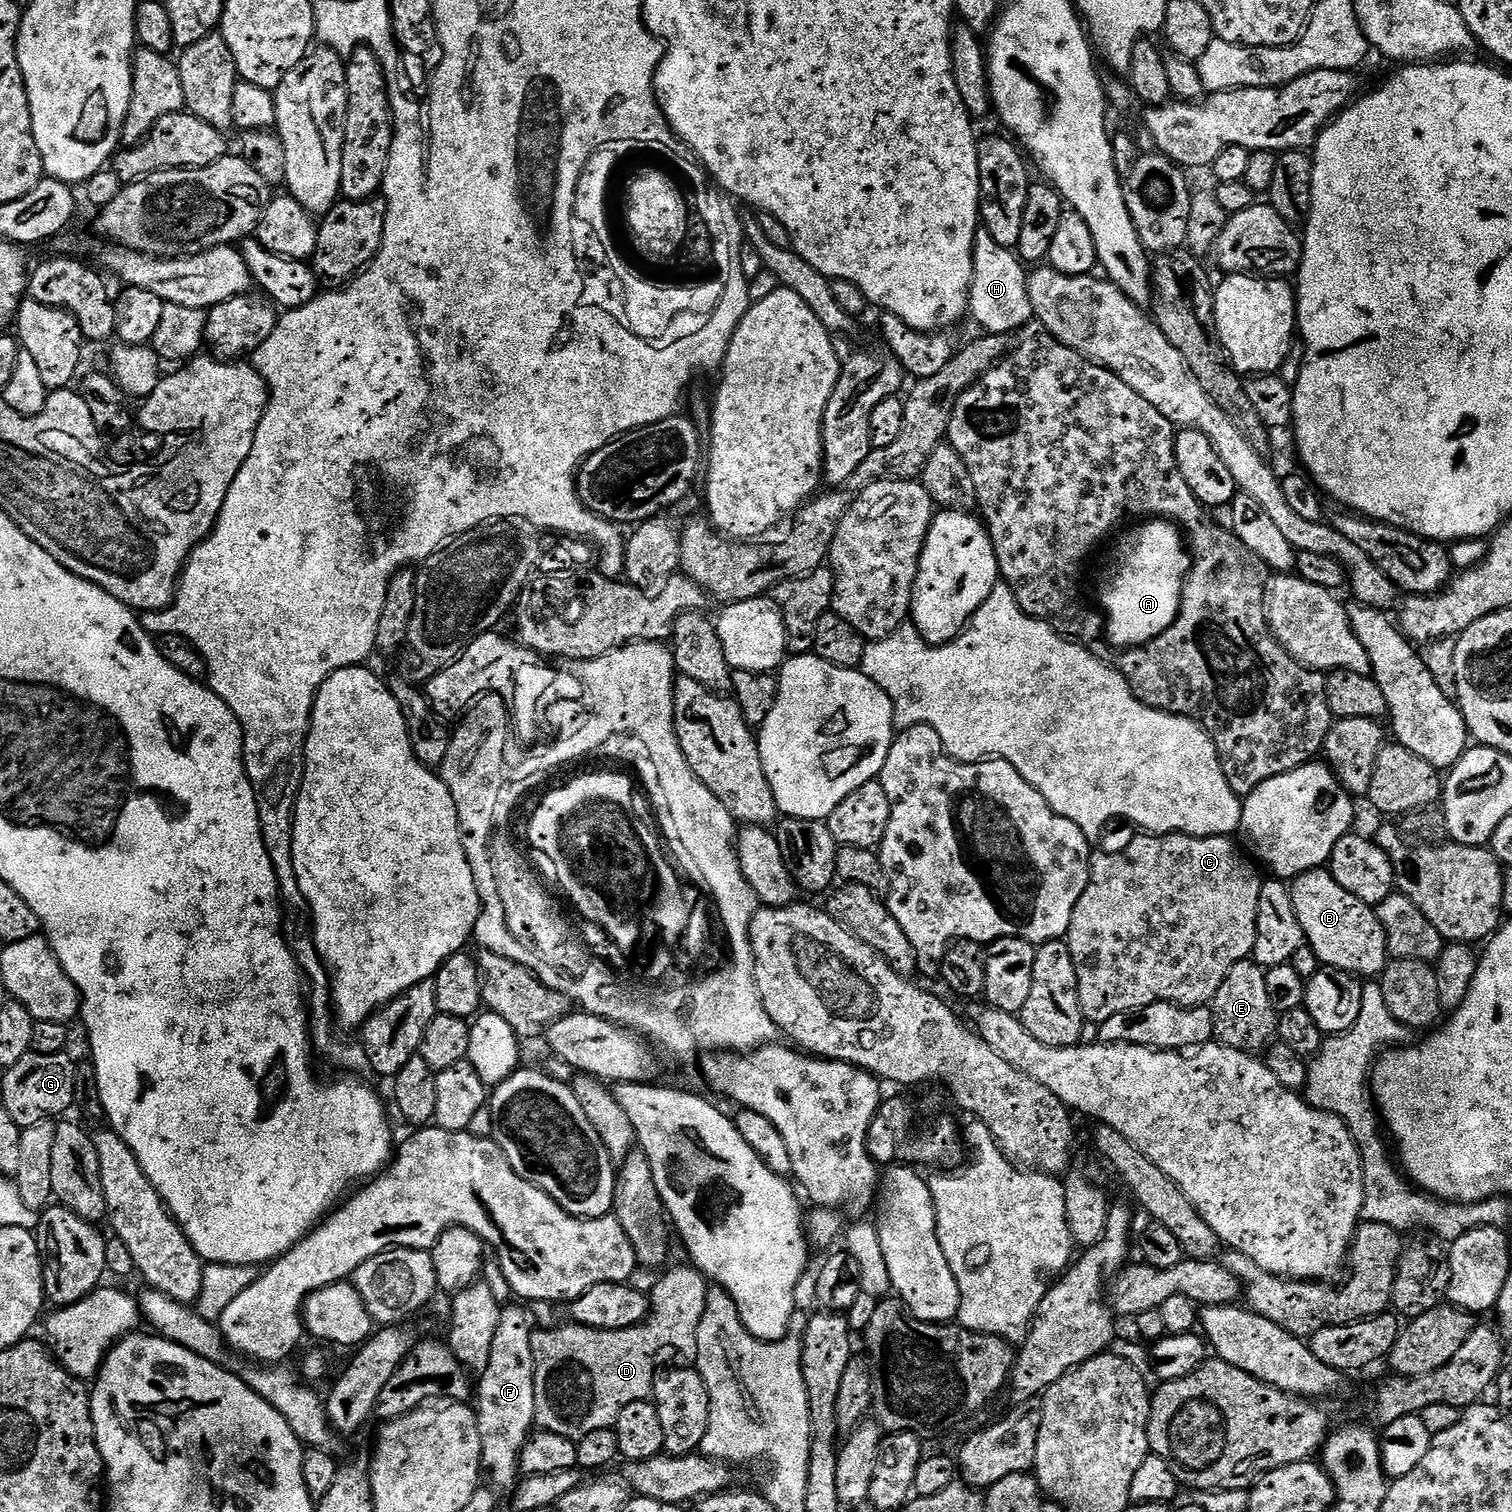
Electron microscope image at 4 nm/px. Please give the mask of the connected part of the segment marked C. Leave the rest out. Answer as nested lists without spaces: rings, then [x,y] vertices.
[[[1179,834],[1136,835],[1140,836],[1134,837],[1121,852],[1097,851],[1093,855],[1088,885],[1086,890],[1082,890],[1082,898],[1078,898],[1078,906],[1074,906],[1074,914],[1070,918],[1068,927],[1066,943],[1070,950],[1070,958],[1074,962],[1074,974],[1078,978],[1078,1002],[1085,1021],[1092,1023],[1093,1020],[1093,1025],[1096,1026],[1106,1022],[1106,1018],[1114,1018],[1114,1014],[1137,1012],[1140,1008],[1154,1006],[1158,1002],[1180,1004],[1183,1008],[1211,1005],[1214,994],[1218,994],[1218,986],[1226,982],[1226,974],[1230,974],[1230,970],[1234,970],[1238,962],[1251,957],[1256,941],[1258,898],[1262,880],[1261,877],[1256,877],[1257,865],[1249,859],[1245,849],[1239,843],[1235,844],[1235,839],[1227,836],[1182,836]]]

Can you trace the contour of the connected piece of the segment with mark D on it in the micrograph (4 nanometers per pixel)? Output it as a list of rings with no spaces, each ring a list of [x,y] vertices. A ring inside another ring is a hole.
[[[691,1266],[685,1268],[669,1267],[667,1271],[659,1277],[657,1285],[650,1293],[650,1307],[648,1309],[648,1319],[645,1323],[635,1324],[633,1328],[623,1328],[622,1330],[602,1330],[601,1328],[591,1328],[585,1324],[568,1322],[568,1325],[557,1326],[547,1330],[536,1330],[532,1333],[532,1353],[534,1354],[534,1406],[536,1407],[536,1424],[545,1432],[553,1432],[562,1438],[573,1442],[581,1440],[586,1434],[591,1434],[593,1430],[602,1430],[603,1428],[612,1428],[615,1425],[618,1414],[630,1406],[630,1402],[639,1400],[648,1400],[652,1394],[652,1383],[656,1381],[658,1367],[656,1368],[656,1355],[663,1348],[680,1348],[680,1352],[685,1356],[685,1361],[695,1361],[696,1351],[698,1350],[698,1325],[702,1322],[702,1314],[706,1314],[706,1298],[710,1281],[708,1277],[702,1275],[700,1271]]]

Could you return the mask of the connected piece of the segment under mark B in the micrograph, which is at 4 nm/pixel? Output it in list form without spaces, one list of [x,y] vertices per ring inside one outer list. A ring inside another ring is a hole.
[[[1315,868],[1313,872],[1304,872],[1291,881],[1292,901],[1294,902],[1294,914],[1298,914],[1298,922],[1304,931],[1304,939],[1307,947],[1314,950],[1321,965],[1325,969],[1337,972],[1349,972],[1357,978],[1376,978],[1383,972],[1385,964],[1390,957],[1386,946],[1386,934],[1378,922],[1373,905],[1354,898],[1338,882],[1334,882],[1332,873],[1324,868]]]

